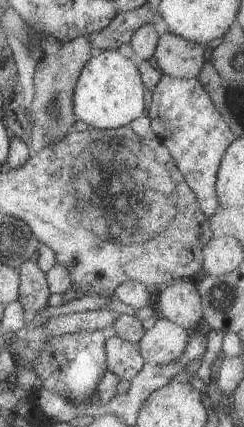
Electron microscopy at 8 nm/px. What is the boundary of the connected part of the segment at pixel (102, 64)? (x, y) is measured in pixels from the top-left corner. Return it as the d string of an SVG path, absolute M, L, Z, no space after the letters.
M117 50L93 53L75 84L73 111L77 120L82 120L89 128L108 130L123 127L142 117L146 90L137 65L134 58L128 58Z

